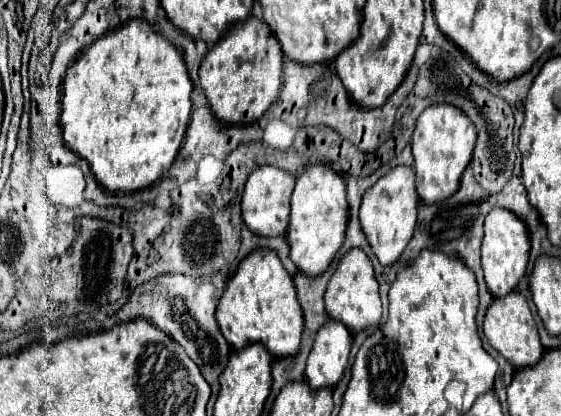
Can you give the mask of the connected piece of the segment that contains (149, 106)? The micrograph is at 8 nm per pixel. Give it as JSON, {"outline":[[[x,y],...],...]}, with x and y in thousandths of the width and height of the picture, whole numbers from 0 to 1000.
{"outline":[[[234,46],[234,55],[216,55],[209,70],[198,70],[191,75],[191,84],[169,94],[169,103],[162,103],[162,113],[155,113],[141,142],[119,161],[116,171],[116,185],[112,185],[112,238],[109,238],[109,310],[112,310],[112,339],[116,349],[141,368],[141,377],[148,377],[169,430],[194,459],[248,459],[248,454],[258,454],[266,445],[273,445],[280,430],[287,430],[291,411],[298,411],[323,353],[323,339],[326,339],[326,325],[330,325],[330,310],[333,310],[333,296],[337,296],[337,281],[340,281],[340,219],[344,219],[344,200],[337,190],[337,175],[333,175],[333,161],[330,161],[330,147],[326,147],[326,132],[323,123],[298,94],[291,94],[291,84],[283,84],[283,75],[276,75],[262,50],[255,46]]]}

